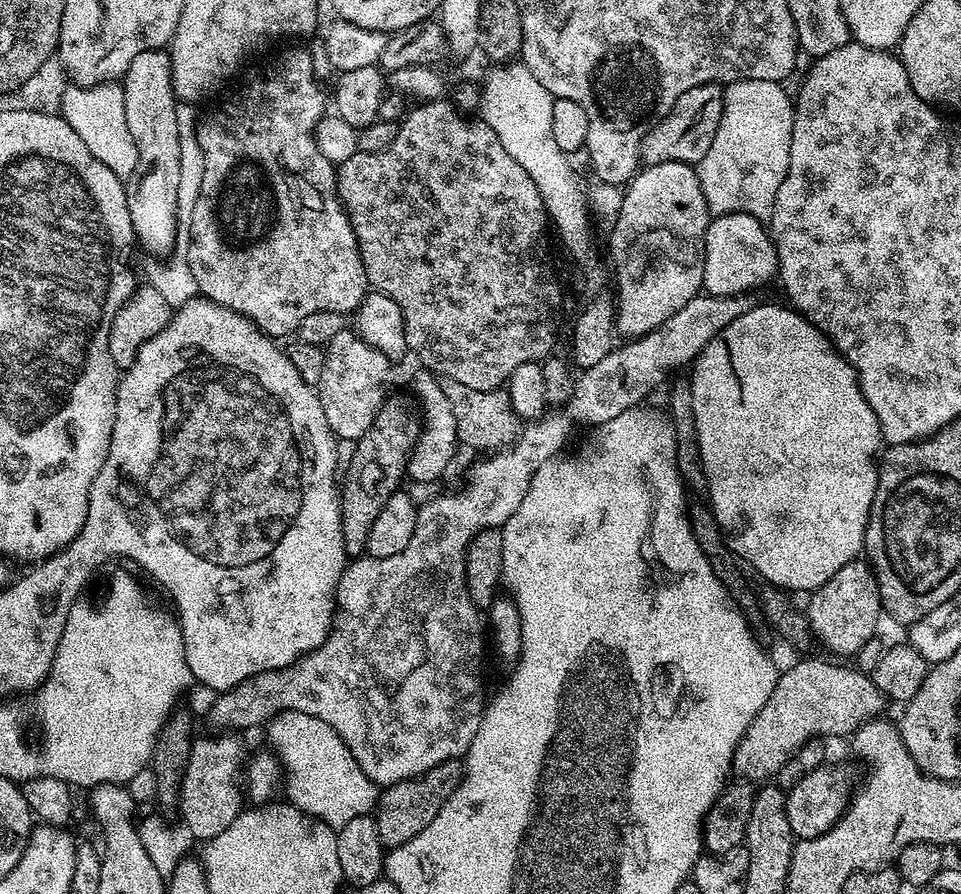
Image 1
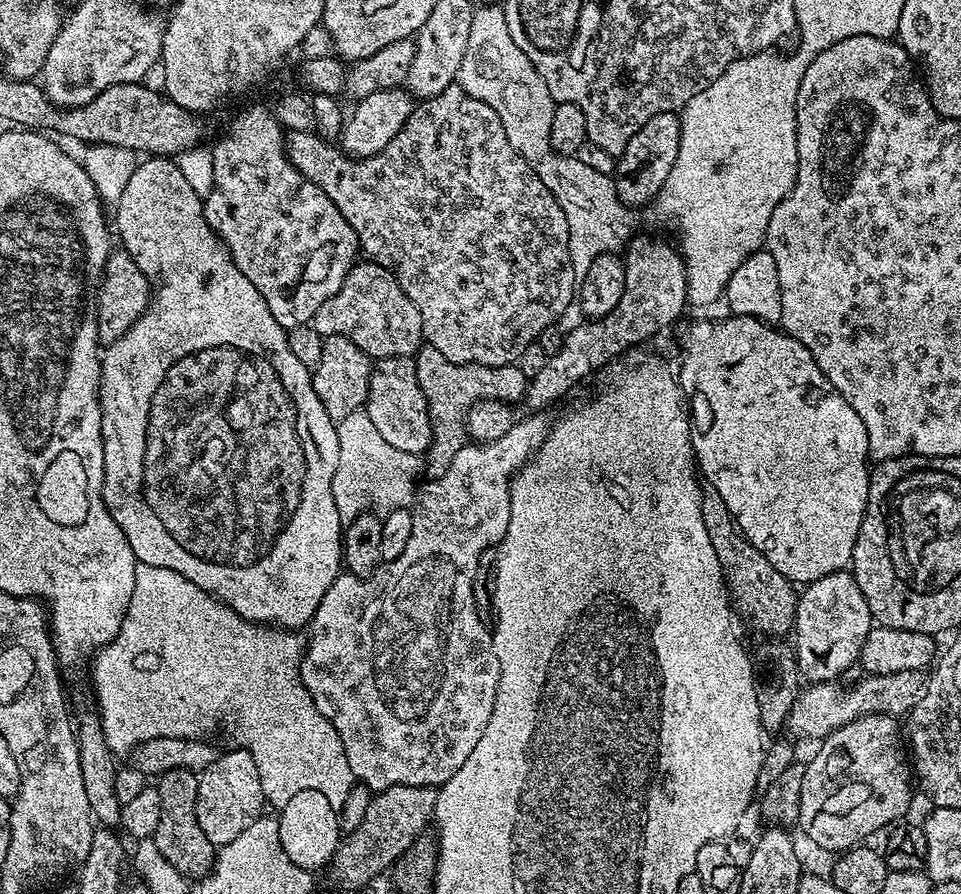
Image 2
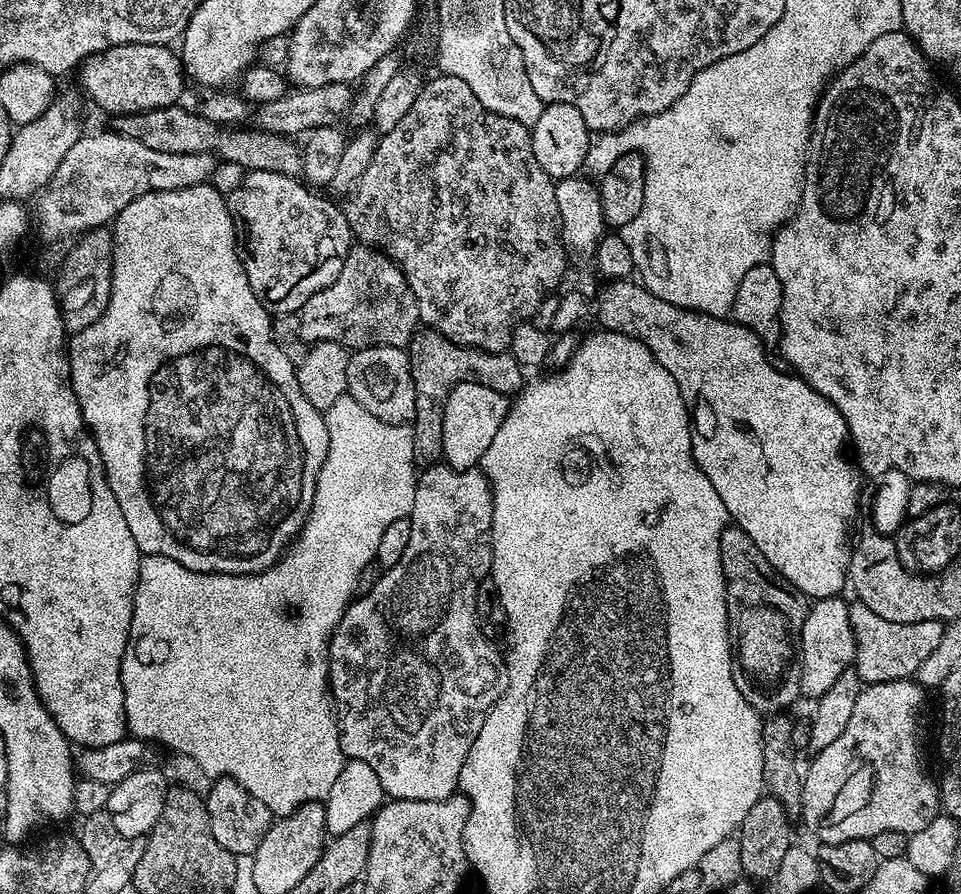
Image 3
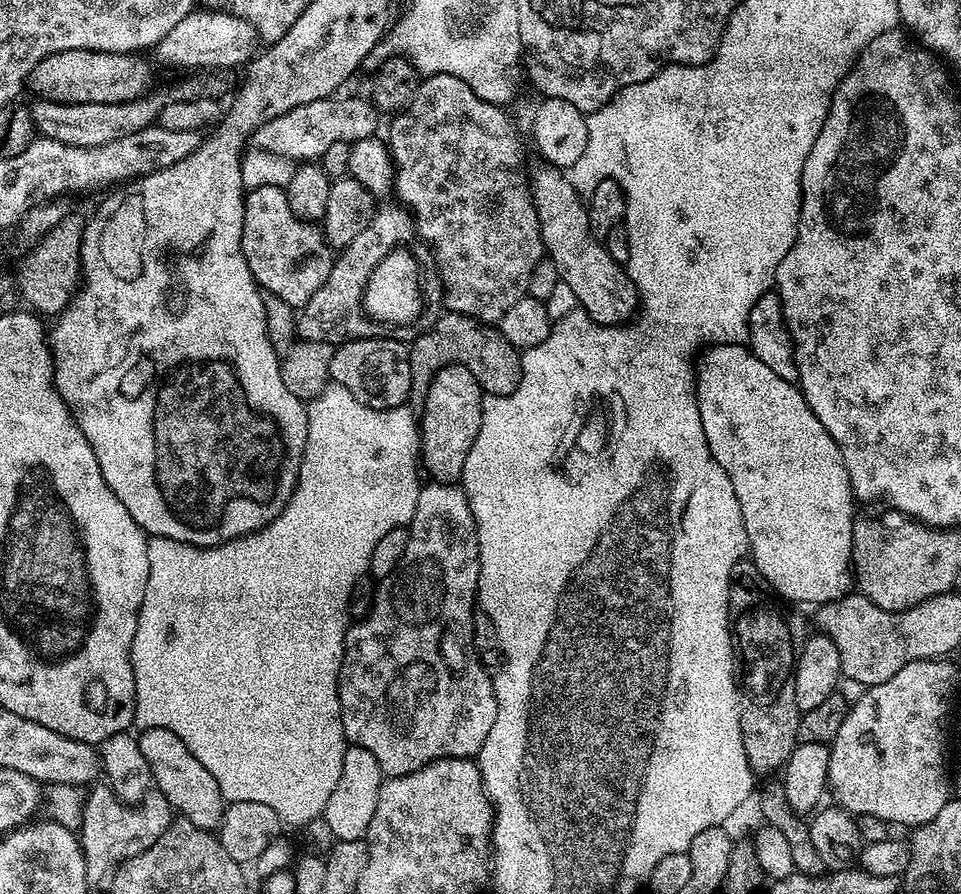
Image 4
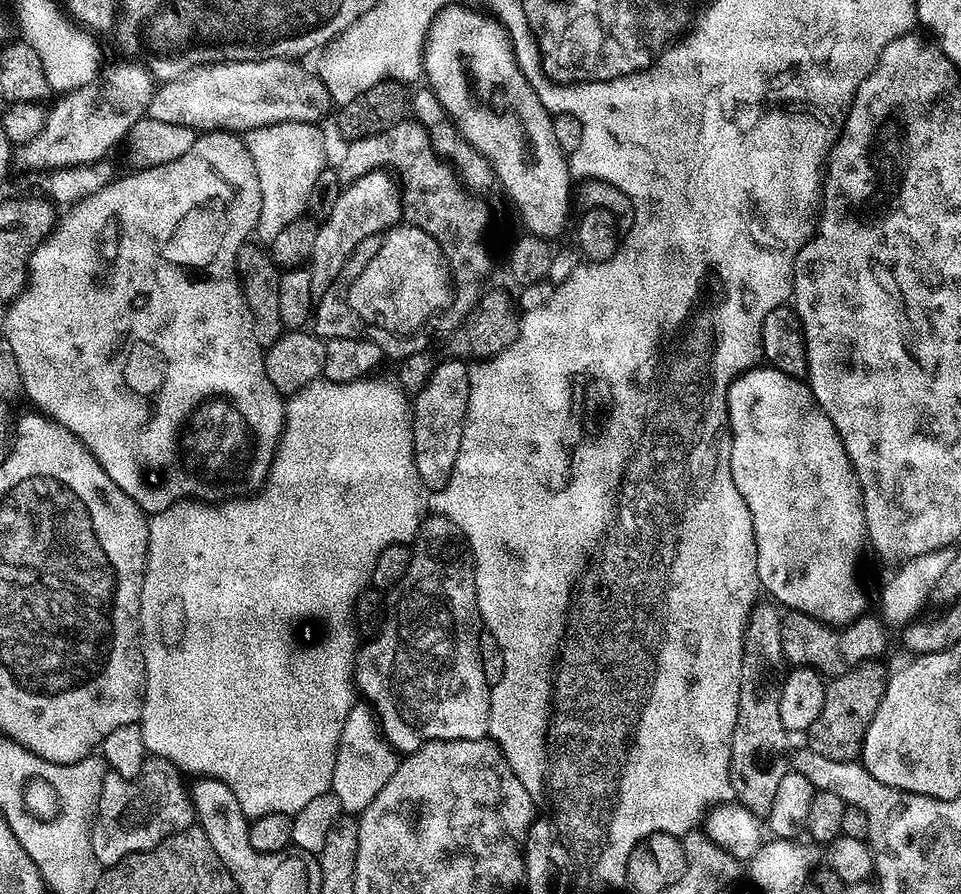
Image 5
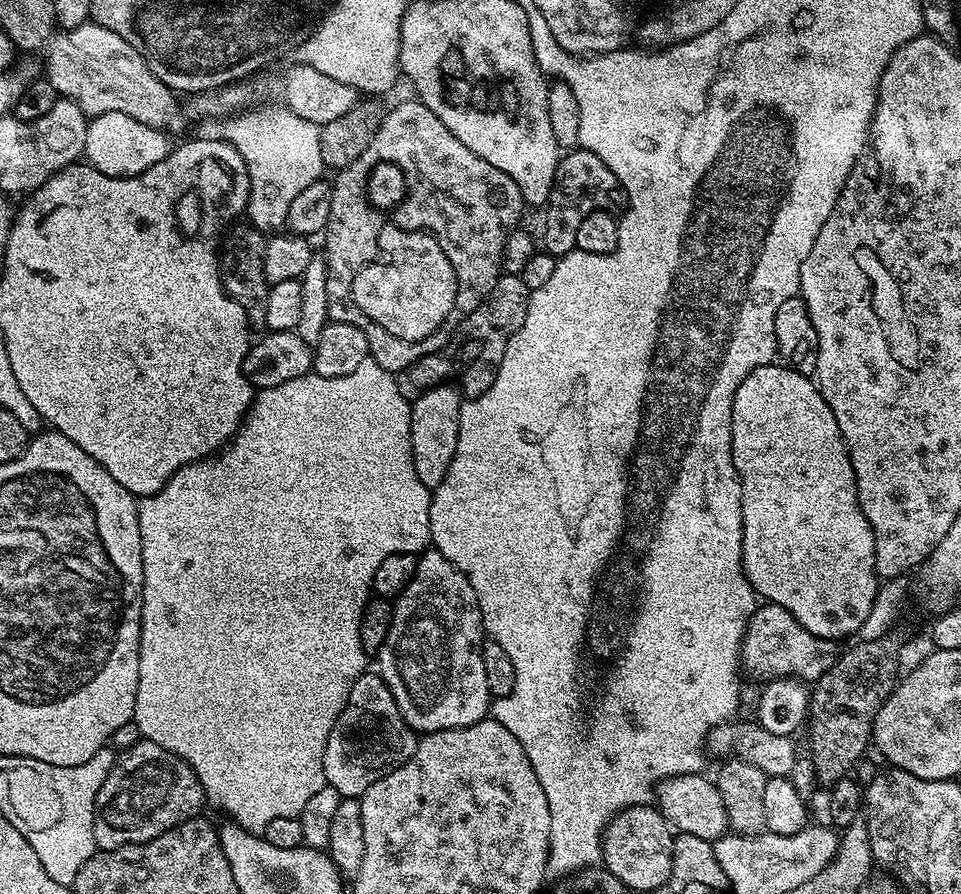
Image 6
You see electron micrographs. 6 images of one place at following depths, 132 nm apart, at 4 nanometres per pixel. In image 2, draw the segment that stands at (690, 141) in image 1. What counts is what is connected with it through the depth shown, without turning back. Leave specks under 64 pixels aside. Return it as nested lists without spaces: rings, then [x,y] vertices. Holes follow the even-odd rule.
[[[676,112],[654,114],[630,142],[626,142],[626,150],[615,157],[614,179],[618,198],[629,209],[635,210],[639,204],[651,205],[662,190],[666,178],[670,178],[670,170],[678,158],[680,145],[680,117]]]

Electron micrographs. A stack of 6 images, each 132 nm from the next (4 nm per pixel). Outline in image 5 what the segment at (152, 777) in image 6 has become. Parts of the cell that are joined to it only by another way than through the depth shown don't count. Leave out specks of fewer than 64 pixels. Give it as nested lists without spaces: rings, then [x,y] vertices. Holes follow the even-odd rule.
[[[145,759],[136,777],[105,775],[100,787],[100,798],[96,802],[96,814],[92,817],[92,849],[96,863],[105,869],[115,866],[120,859],[135,852],[149,851],[176,832],[193,827],[196,819],[189,789],[180,782],[181,773],[166,759]]]

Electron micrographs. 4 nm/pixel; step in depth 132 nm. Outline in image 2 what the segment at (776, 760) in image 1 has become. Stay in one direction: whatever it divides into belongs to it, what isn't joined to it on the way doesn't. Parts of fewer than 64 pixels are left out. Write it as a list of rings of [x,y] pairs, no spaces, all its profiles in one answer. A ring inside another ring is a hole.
[[[898,670],[898,674],[881,676],[865,675],[855,684],[845,687],[840,682],[812,682],[799,693],[786,723],[787,731],[793,737],[801,736],[804,740],[823,741],[834,730],[854,722],[860,716],[886,714],[904,718],[911,713],[912,707],[924,687],[925,670]]]

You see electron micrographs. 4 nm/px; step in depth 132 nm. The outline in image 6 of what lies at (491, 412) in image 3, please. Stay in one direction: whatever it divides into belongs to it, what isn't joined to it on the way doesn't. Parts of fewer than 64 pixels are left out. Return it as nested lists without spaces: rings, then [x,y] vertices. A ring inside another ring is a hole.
[[[451,383],[439,384],[436,388],[419,393],[411,401],[410,446],[414,474],[418,474],[422,486],[426,486],[429,490],[436,489],[446,478],[448,467],[456,453],[461,403],[461,393]]]

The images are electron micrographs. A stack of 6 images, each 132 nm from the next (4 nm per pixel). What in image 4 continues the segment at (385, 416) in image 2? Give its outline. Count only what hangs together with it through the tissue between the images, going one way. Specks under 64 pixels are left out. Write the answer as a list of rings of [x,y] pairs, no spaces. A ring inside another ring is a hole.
[[[395,338],[348,340],[344,344],[337,344],[334,358],[330,358],[332,380],[350,390],[358,402],[374,410],[405,407],[412,395],[408,350],[409,345],[405,341]]]

